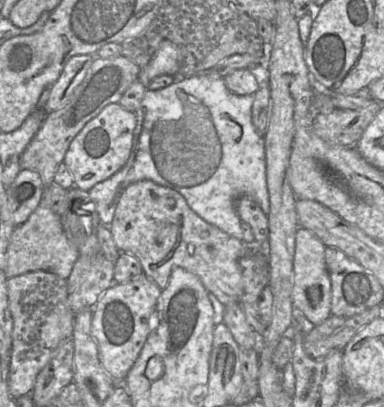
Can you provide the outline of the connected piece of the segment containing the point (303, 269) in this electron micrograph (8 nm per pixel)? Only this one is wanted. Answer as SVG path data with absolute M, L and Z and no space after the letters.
M300 226L296 231L293 305L298 314L313 325L321 324L331 316L331 280L325 261L325 248L322 241L308 229Z

